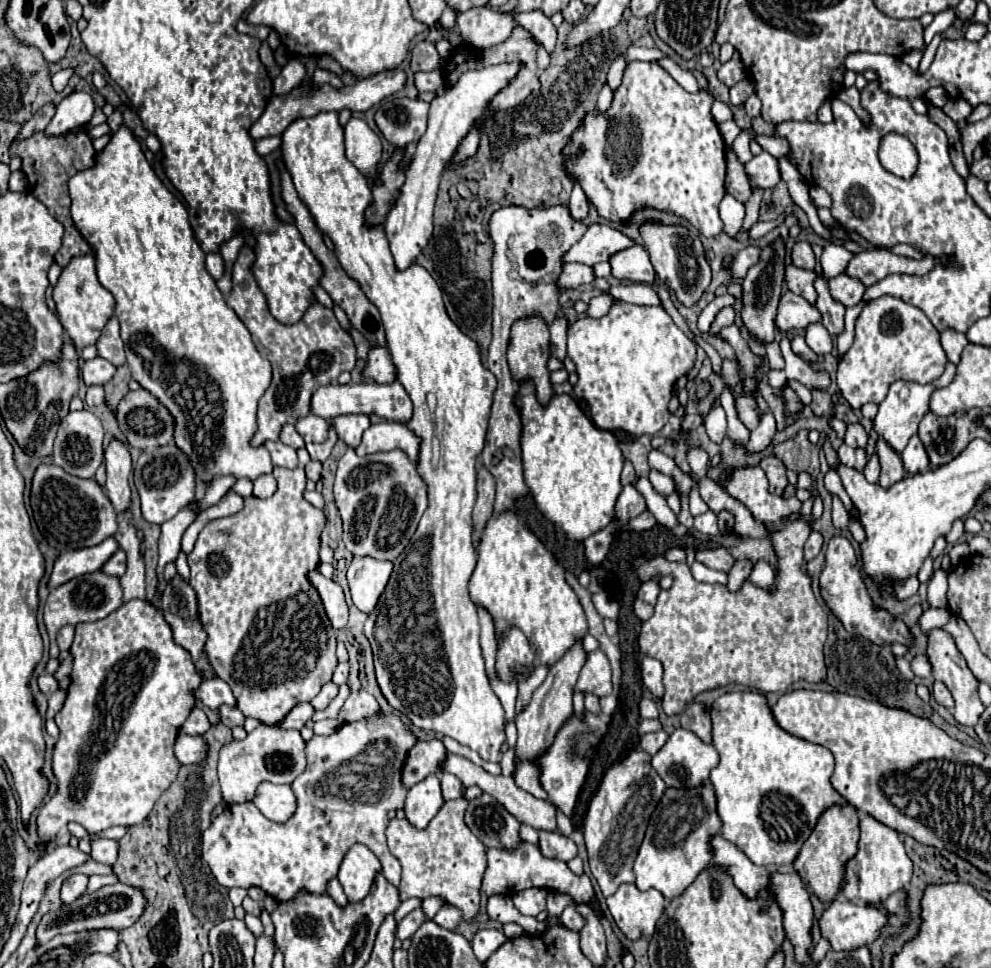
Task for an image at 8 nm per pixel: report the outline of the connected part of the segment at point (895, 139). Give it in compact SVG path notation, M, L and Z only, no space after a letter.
M886 134L880 142L880 162L882 166L902 178L910 178L918 166L918 152L914 144L902 134Z

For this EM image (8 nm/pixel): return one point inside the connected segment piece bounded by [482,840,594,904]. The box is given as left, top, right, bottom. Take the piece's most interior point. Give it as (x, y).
(510, 871)

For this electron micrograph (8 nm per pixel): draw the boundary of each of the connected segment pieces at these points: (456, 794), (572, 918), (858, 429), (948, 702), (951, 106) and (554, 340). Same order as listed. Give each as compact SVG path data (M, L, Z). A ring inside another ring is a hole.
M440 774L440 786L442 786L442 796L444 800L454 800L460 798L460 780L454 774Z
M570 904L564 908L562 916L560 916L560 922L566 926L566 928L574 928L574 930L580 930L584 926L584 918L578 914L576 910L576 904Z
M848 424L848 432L844 438L844 444L850 448L866 448L868 444L868 434L862 428L862 424Z
M934 682L934 698L936 698L936 702L938 704L942 704L942 706L946 706L948 710L952 710L954 708L954 698L952 698L952 694L950 694L950 690L942 684L942 682Z
M948 100L942 110L944 110L954 122L958 122L958 124L960 124L962 120L966 120L966 118L972 114L970 104L966 104L964 100Z
M556 318L554 324L550 326L550 354L564 362L566 358L566 332L568 332L568 322L564 318Z

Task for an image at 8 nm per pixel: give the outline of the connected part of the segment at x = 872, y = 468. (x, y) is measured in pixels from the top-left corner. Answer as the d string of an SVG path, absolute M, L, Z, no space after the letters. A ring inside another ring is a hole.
M876 452L872 454L872 458L868 460L868 464L866 464L866 470L864 470L864 476L872 482L878 482L878 476L880 476L880 462L878 462L878 456L876 456Z

